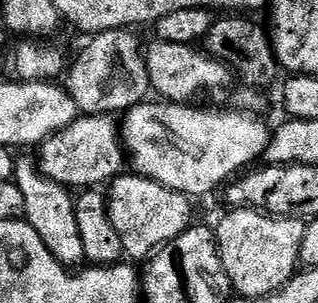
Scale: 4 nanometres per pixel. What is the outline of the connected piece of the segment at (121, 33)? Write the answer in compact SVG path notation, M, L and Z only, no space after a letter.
M115 28L109 32L97 32L89 39L92 41L81 50L76 65L67 69L62 80L62 87L74 100L77 113L85 116L123 114L149 99L145 49L142 44L140 48L136 34L127 28Z

